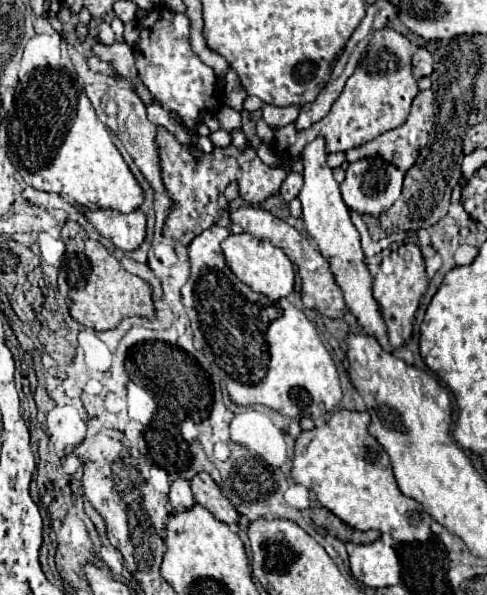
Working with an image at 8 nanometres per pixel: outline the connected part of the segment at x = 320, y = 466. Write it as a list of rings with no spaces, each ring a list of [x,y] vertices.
[[[341,409],[323,427],[315,427],[313,431],[303,431],[299,439],[295,441],[291,477],[295,483],[315,491],[317,501],[323,507],[327,507],[333,515],[337,515],[341,521],[351,525],[353,529],[359,529],[359,531],[377,529],[381,533],[389,533],[395,541],[401,541],[401,543],[413,543],[413,541],[427,543],[431,539],[433,517],[427,511],[423,511],[423,507],[415,499],[403,497],[403,493],[399,493],[399,487],[395,483],[391,465],[389,465],[389,457],[385,449],[375,441],[375,437],[369,435],[369,423],[371,423],[371,417],[367,411],[359,413],[359,411]]]

